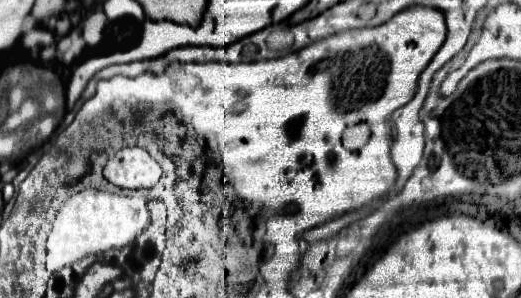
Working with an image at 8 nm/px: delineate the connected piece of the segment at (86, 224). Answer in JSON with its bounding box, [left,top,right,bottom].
[47,190,149,272]

